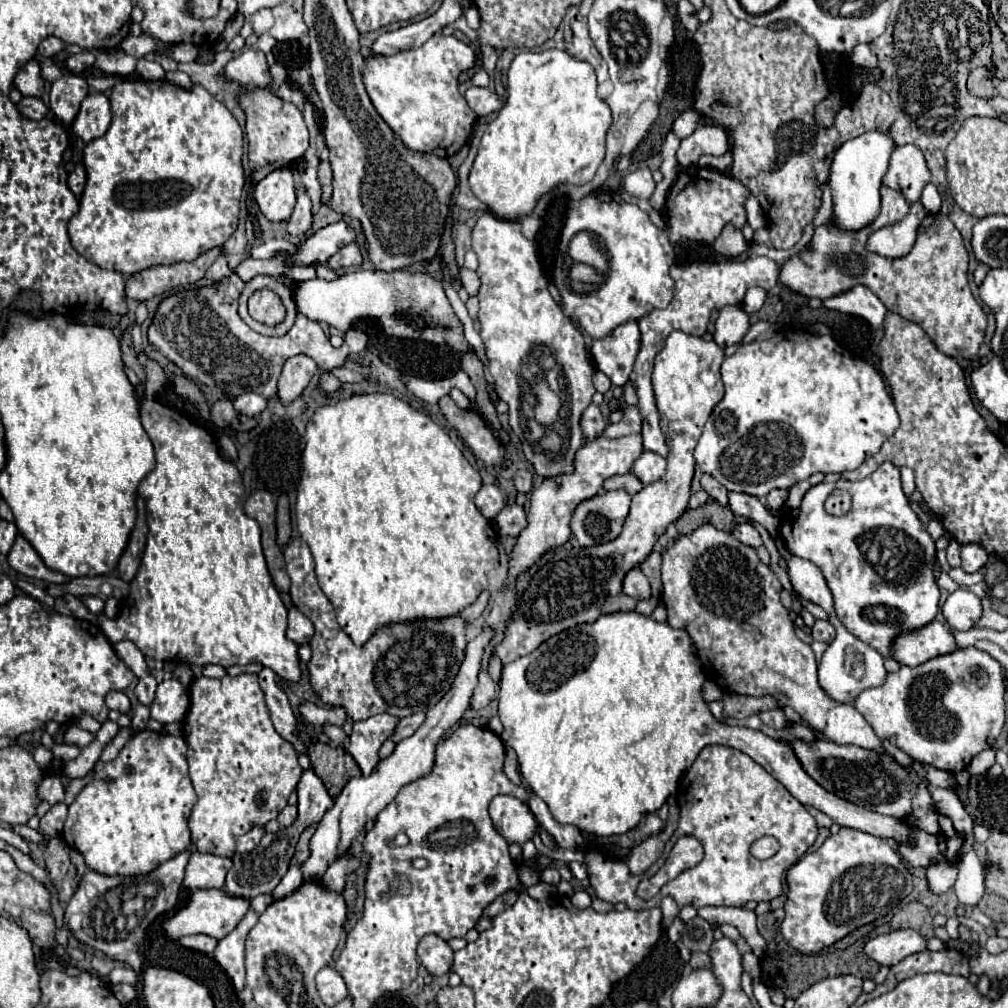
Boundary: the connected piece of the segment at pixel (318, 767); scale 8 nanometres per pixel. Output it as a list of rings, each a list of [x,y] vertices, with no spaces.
[[[313,742],[309,746],[309,758],[311,768],[315,770],[315,774],[319,774],[327,792],[335,798],[349,780],[347,752],[341,746]]]

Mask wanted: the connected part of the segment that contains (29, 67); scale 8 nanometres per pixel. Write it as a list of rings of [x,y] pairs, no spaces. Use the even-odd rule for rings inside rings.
[[[29,60],[15,76],[13,80],[15,88],[23,96],[35,96],[39,98],[43,94],[43,78],[41,78],[41,66],[37,60]]]

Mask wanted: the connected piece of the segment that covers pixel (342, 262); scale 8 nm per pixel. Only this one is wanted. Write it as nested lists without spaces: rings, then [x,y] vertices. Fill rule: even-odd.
[[[349,244],[343,250],[339,250],[339,254],[335,254],[333,258],[329,258],[327,266],[331,270],[343,270],[349,266],[359,266],[363,262],[363,252],[359,244]]]

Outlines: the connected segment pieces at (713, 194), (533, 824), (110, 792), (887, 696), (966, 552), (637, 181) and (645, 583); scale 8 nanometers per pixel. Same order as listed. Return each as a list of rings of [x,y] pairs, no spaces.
[[[699,166],[685,168],[671,186],[665,202],[667,212],[665,232],[671,244],[681,248],[695,248],[697,244],[711,244],[727,224],[743,228],[747,224],[745,212],[747,198],[749,190],[729,174],[721,174],[717,170]]]
[[[499,794],[491,800],[489,814],[493,818],[493,824],[497,832],[511,844],[523,844],[533,838],[537,830],[537,820],[531,812],[531,808],[521,802],[515,796],[509,794]]]
[[[149,730],[135,732],[113,762],[97,762],[93,782],[69,806],[63,840],[83,854],[89,870],[99,874],[149,874],[191,844],[187,820],[197,794],[187,770],[187,744],[183,738]]]
[[[973,646],[953,650],[951,654],[941,654],[915,668],[901,666],[897,672],[887,674],[883,686],[863,690],[853,700],[853,706],[873,726],[875,734],[881,740],[889,740],[893,746],[907,752],[919,762],[933,764],[947,772],[961,772],[969,766],[975,754],[993,748],[995,738],[1001,734],[1001,728],[1005,724],[1003,668],[987,652]]]
[[[965,544],[961,546],[961,560],[963,560],[961,568],[973,574],[973,572],[979,572],[987,564],[989,556],[979,544]]]
[[[639,168],[635,172],[631,172],[625,182],[623,182],[623,188],[635,196],[635,198],[645,198],[649,200],[653,190],[655,190],[655,182],[651,178],[651,170],[649,168]]]
[[[633,568],[623,582],[623,594],[637,598],[637,600],[649,600],[651,598],[651,588],[649,588],[649,580],[645,578],[645,574],[639,568]]]

